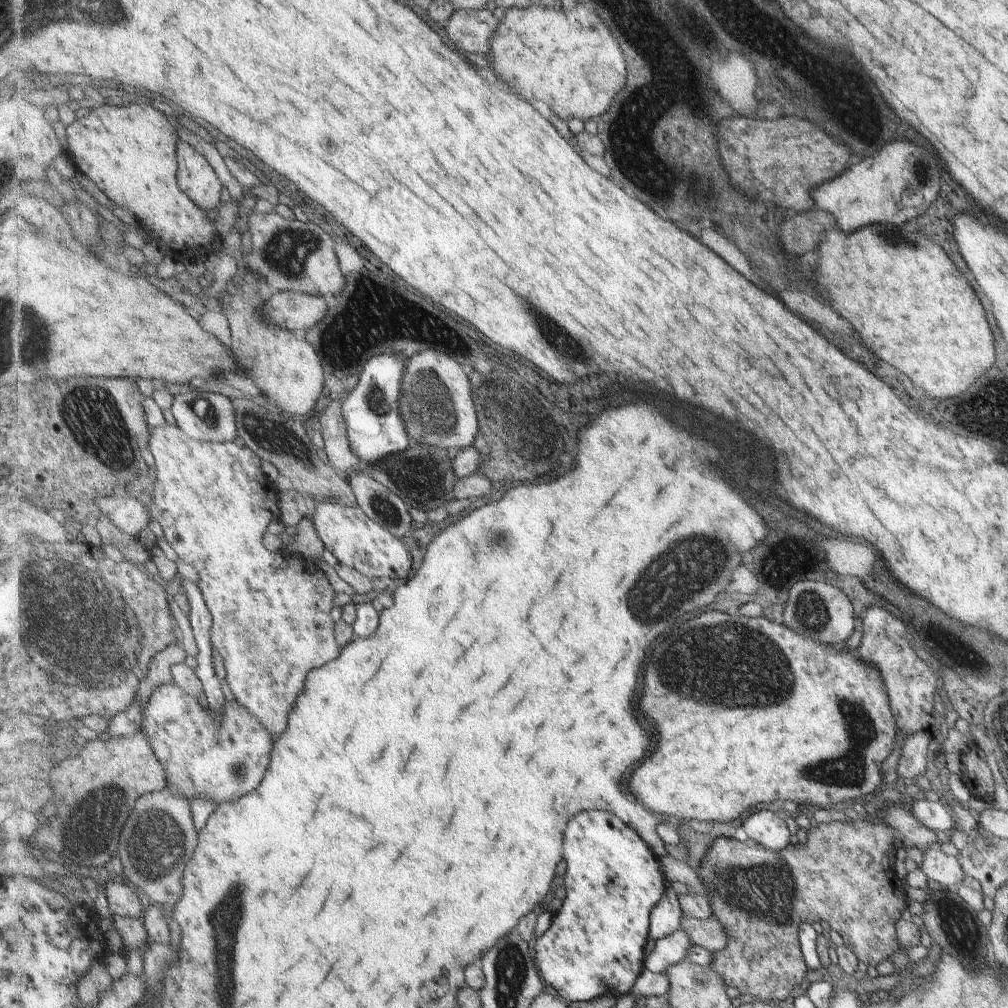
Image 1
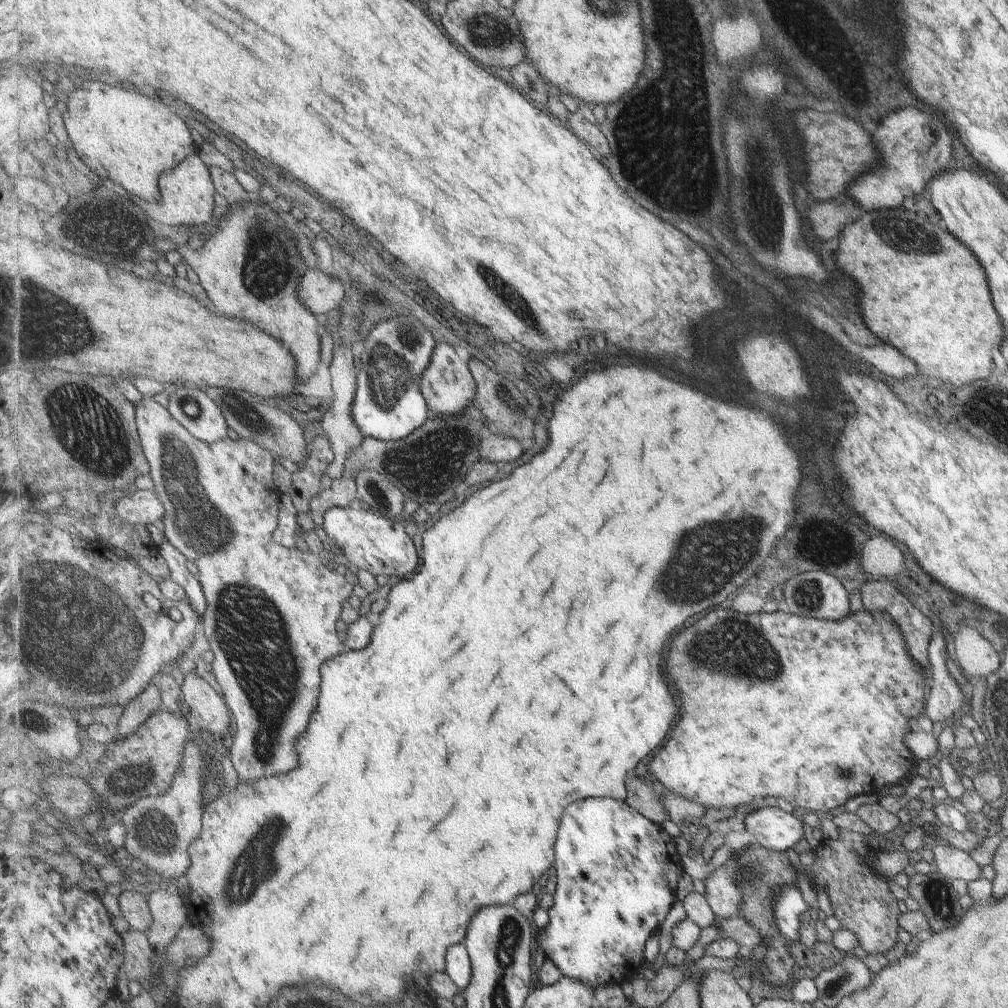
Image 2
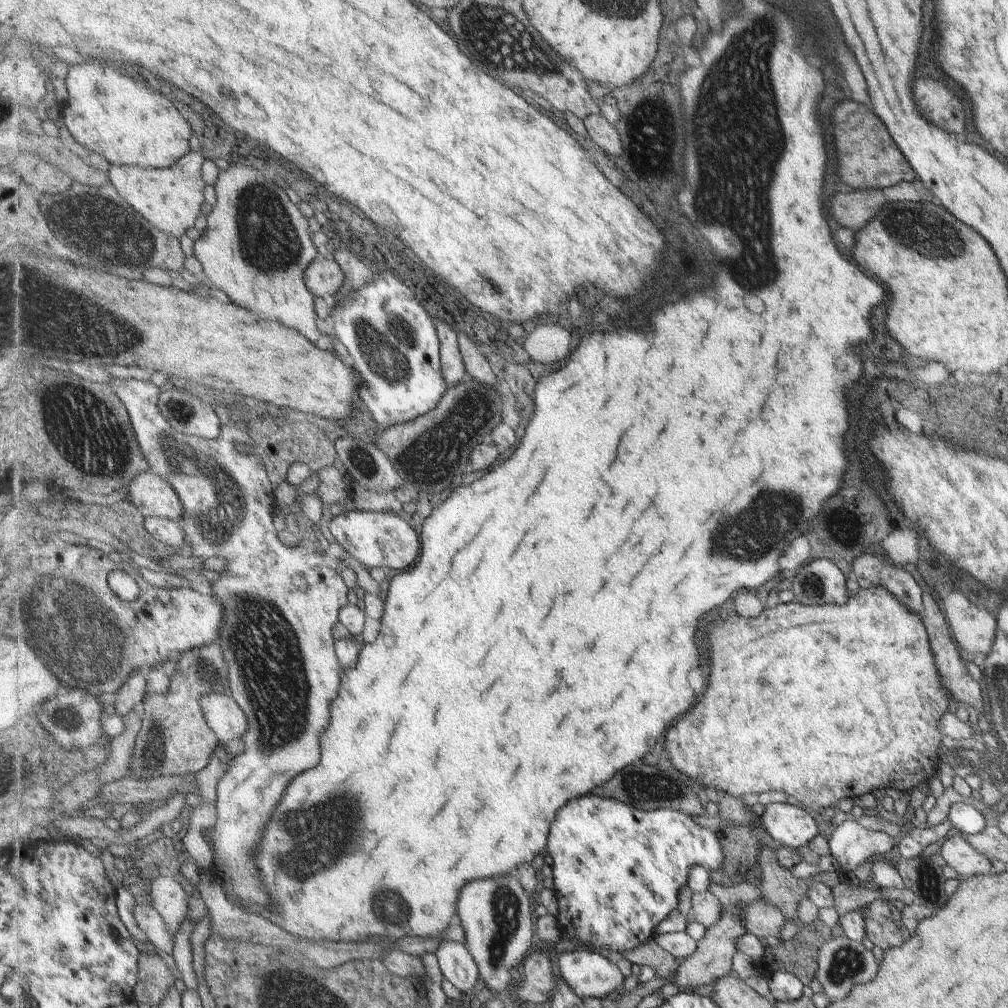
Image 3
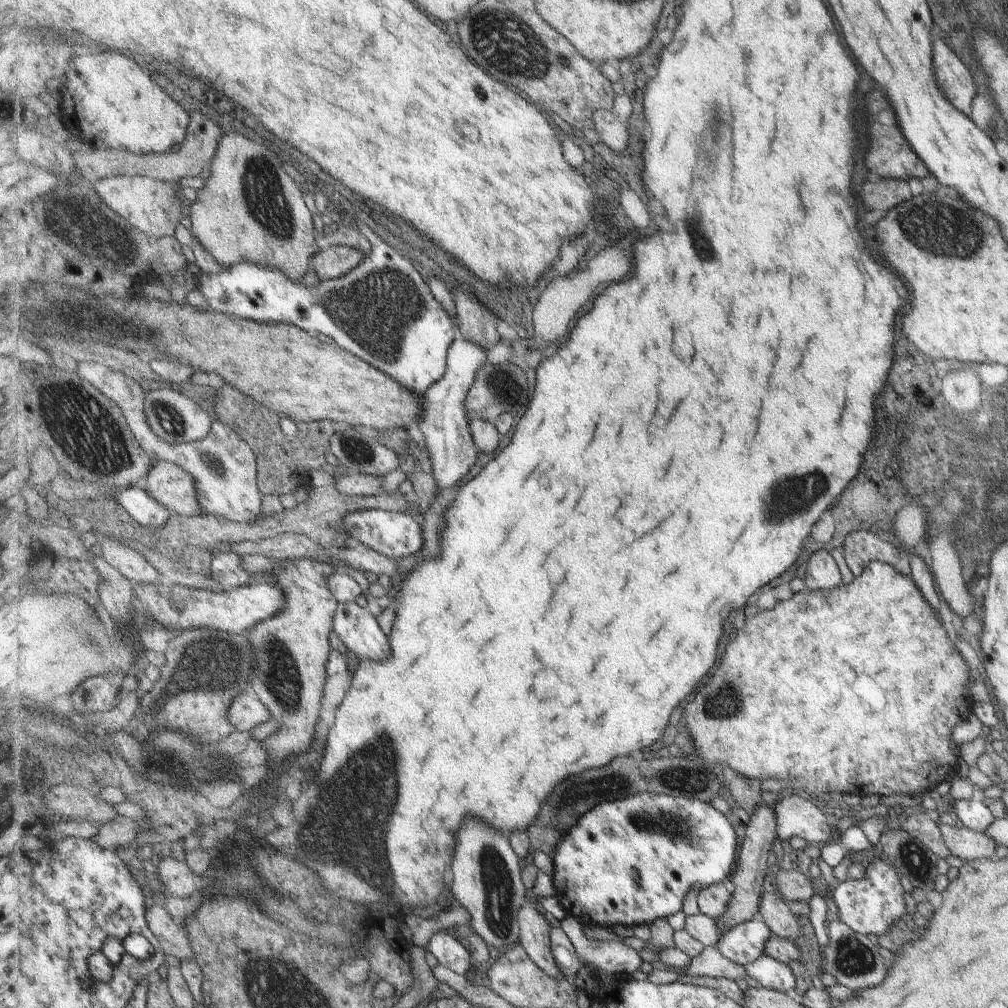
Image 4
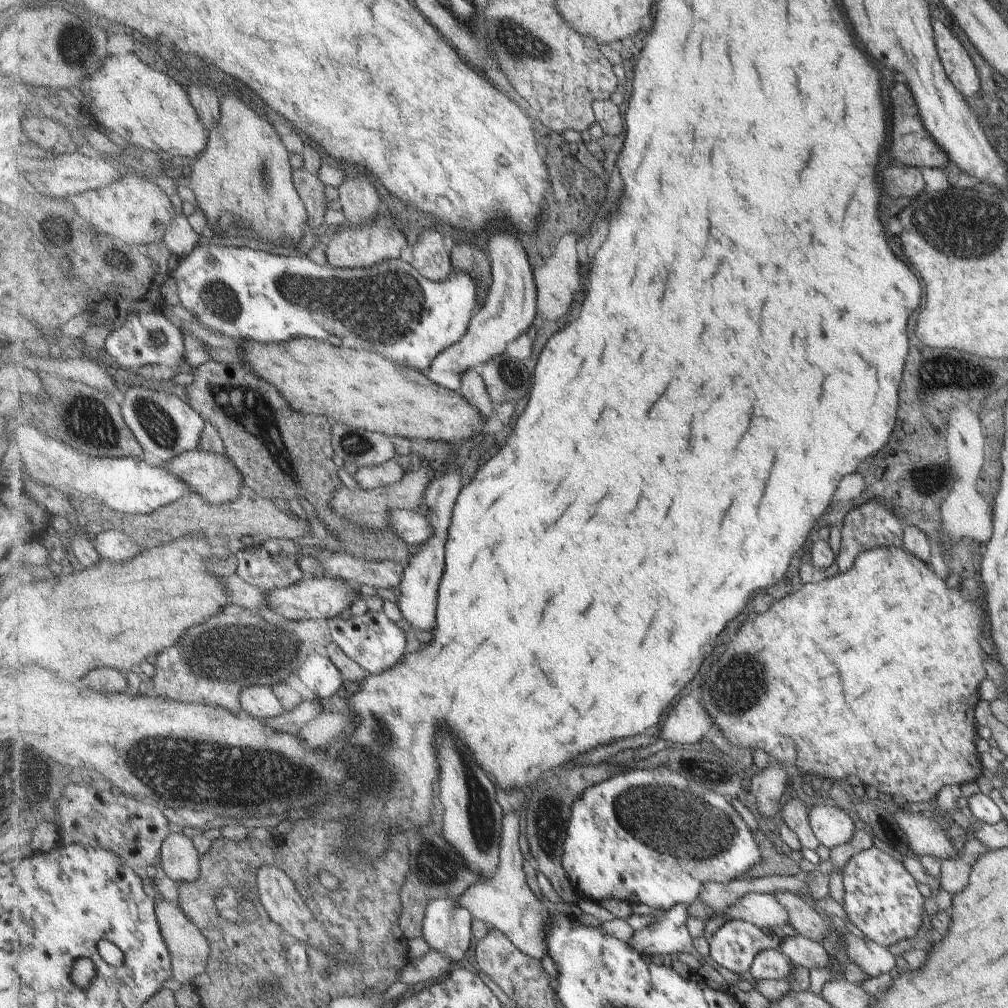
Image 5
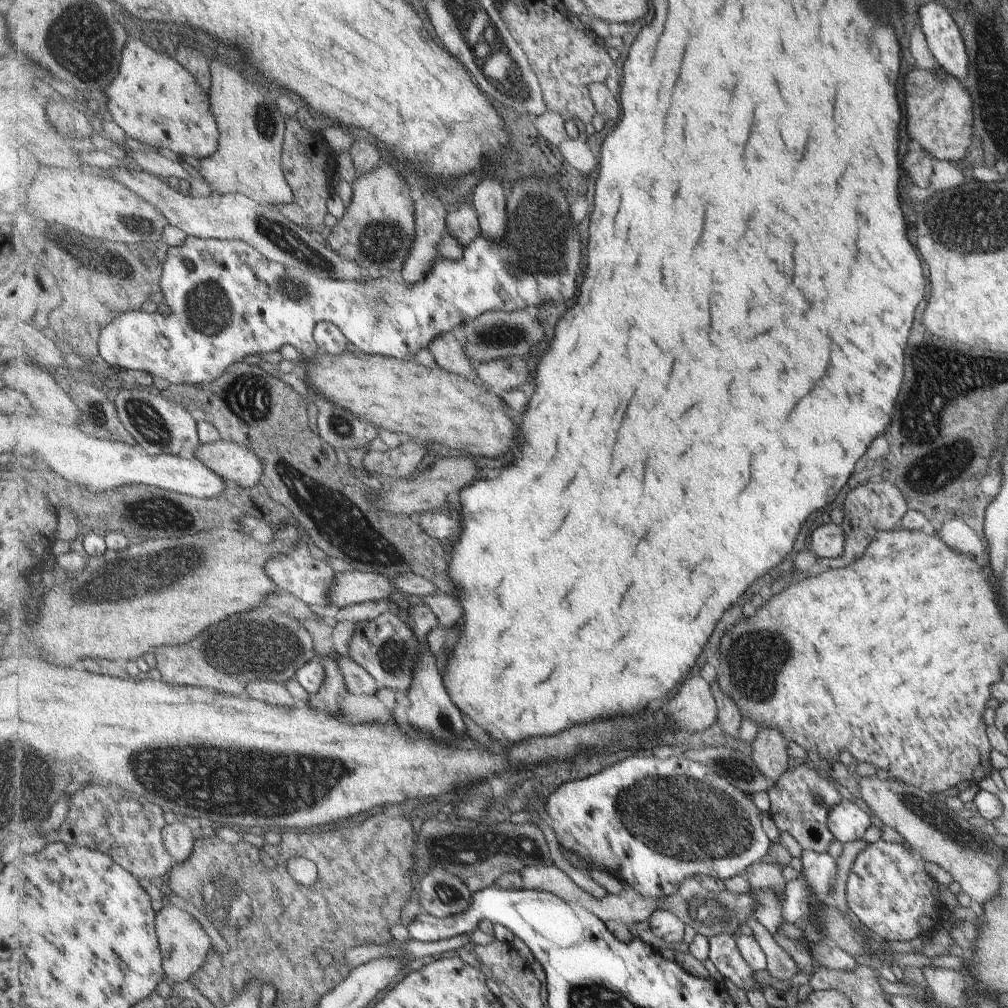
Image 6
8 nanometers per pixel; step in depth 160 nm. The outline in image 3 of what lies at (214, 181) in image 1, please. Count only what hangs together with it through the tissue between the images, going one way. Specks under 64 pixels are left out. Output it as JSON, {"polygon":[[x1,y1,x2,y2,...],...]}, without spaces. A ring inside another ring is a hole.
{"polygon":[[192,151,182,160,167,169,142,168,134,166,113,166,110,176,117,189,154,226,171,235,181,237,196,226,206,204,206,180,202,166,207,159,202,151]]}

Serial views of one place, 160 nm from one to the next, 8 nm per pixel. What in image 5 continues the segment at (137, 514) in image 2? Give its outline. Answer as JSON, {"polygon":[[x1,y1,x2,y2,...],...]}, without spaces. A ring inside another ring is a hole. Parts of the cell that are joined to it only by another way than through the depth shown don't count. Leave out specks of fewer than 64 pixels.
{"polygon":[[200,448,197,451,181,454,163,465,171,473,187,481,192,491,198,492,200,496,203,496,208,504,220,504,228,502,228,500,237,499,244,485,243,473,236,468,234,462,228,456,216,455,215,453,202,451]]}

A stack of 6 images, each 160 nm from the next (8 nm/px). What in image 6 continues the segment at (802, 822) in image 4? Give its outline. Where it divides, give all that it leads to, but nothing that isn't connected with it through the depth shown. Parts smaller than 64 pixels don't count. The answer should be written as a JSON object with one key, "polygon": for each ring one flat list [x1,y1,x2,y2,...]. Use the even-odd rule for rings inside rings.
{"polygon":[[848,800,835,804,828,811,826,820,835,840,840,840,842,844,862,839,866,829,871,826,870,816]]}

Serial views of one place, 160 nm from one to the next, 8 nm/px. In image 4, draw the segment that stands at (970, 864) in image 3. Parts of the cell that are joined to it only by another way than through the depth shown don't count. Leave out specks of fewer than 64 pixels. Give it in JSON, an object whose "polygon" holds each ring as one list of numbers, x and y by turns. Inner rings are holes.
{"polygon":[[941,826,941,835,950,854,962,860,992,859,996,857,995,842,986,834,962,827]]}

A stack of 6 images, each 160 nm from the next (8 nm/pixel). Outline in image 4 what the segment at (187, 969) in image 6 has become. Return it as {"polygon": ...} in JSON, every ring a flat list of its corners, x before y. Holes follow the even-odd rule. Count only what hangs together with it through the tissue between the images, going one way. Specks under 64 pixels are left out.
{"polygon":[[153,905,147,910,147,919,150,928,159,938,165,951,176,956,182,962,186,959,194,959,196,952,192,948,190,938,184,932,184,928,172,918,172,913,159,905]]}

